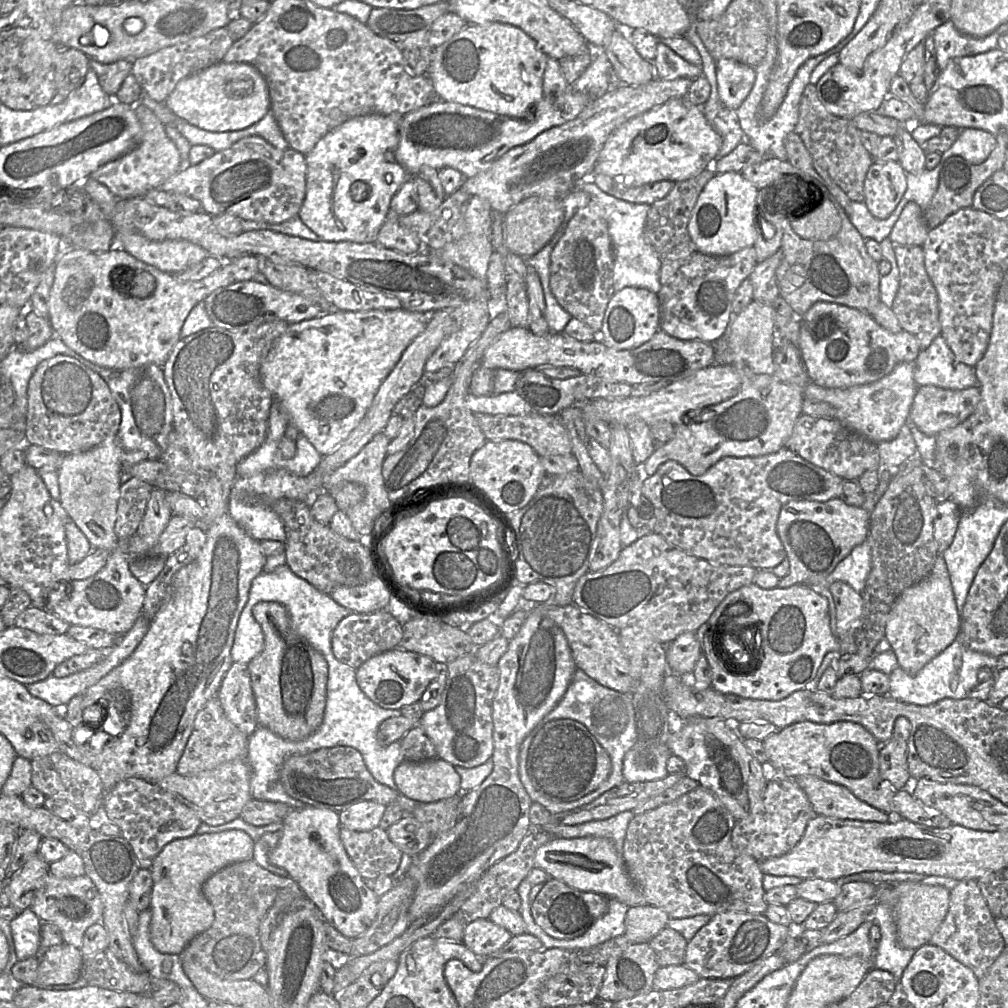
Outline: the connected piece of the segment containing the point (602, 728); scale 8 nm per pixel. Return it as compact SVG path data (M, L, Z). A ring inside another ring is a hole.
M578 668L574 672L573 678L561 700L542 719L540 724L545 724L556 719L572 719L582 723L607 751L611 759L612 768L609 776L597 789L578 800L572 802L553 802L547 799L534 788L527 772L528 750L532 739L540 728L539 726L535 727L523 740L520 746L518 766L519 778L532 802L541 804L552 815L573 811L587 805L605 792L623 783L625 781L622 773L623 759L626 752L631 749L637 741L635 712L630 694L624 694L605 687Z

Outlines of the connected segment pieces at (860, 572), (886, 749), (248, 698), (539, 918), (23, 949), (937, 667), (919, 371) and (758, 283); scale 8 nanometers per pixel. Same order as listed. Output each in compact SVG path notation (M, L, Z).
M868 538L854 547L848 556L823 580L826 588L836 581L850 585L856 592L862 593L871 571L871 547Z
M899 717L894 724L891 738L879 749L880 775L896 791L911 786L911 776L907 764L909 735L910 722L904 717Z
M233 662L226 672L216 696L227 718L242 733L250 737L259 725L247 664Z
M550 878L531 906L533 919L549 936L557 939L573 939L583 935L590 926L608 910L608 898L568 886Z
M32 908L23 910L10 922L18 961L43 952L41 924L41 919Z
M957 637L915 675L909 675L897 666L889 674L888 695L893 699L921 706L930 705L945 698L964 699L979 683L978 672L983 667L998 670L998 658L970 650Z
M941 335L918 355L914 380L918 387L934 385L952 390L978 387L974 367L960 362Z
M781 248L766 260L758 263L749 278L753 285L753 300L772 305L780 297L776 272L782 261Z

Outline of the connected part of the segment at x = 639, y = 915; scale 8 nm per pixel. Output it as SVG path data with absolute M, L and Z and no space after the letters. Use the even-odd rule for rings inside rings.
M650 904L629 907L625 917L624 935L631 943L649 943L667 927L668 914Z

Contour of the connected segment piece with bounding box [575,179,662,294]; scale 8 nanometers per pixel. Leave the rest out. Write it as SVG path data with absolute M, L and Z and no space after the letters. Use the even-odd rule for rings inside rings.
M591 179L581 181L576 189L589 194L602 209L608 222L614 253L613 287L615 292L625 287L639 287L658 293L661 289L660 271L662 260L644 239L644 227L650 206L644 203L631 203L603 192Z

